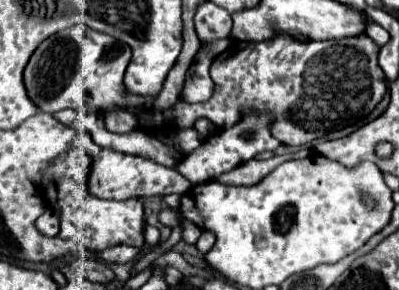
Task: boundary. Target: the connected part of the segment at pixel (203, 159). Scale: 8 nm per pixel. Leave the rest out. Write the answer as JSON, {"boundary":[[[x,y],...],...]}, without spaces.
{"boundary":[[[245,116],[233,128],[215,132],[215,136],[207,138],[207,144],[201,144],[193,152],[189,152],[187,158],[181,158],[175,164],[175,170],[181,172],[191,184],[203,184],[223,172],[229,172],[231,168],[237,168],[245,160],[255,158],[265,150],[275,150],[277,146],[279,146],[279,140],[273,140],[273,136],[269,134],[269,116]]]}

